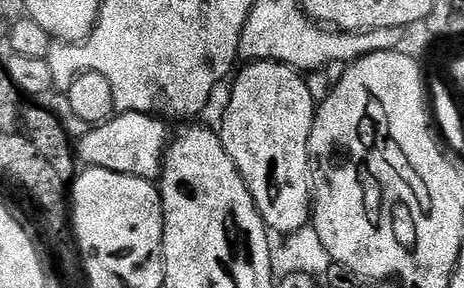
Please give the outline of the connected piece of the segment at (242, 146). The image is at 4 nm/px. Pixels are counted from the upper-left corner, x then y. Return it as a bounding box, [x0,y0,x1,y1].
[219,61,315,237]

